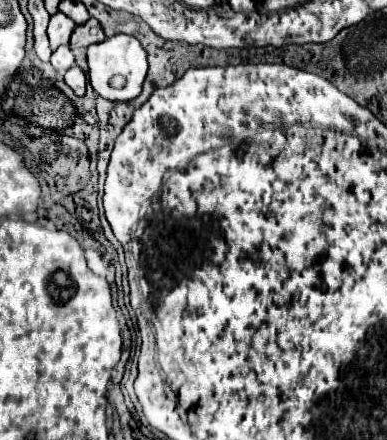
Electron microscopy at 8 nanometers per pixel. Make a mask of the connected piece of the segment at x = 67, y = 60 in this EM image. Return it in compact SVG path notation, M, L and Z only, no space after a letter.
M60 46L58 50L52 52L52 56L50 56L50 64L52 64L60 74L66 72L66 70L74 64L74 54L72 54L72 50L70 50L68 46Z

